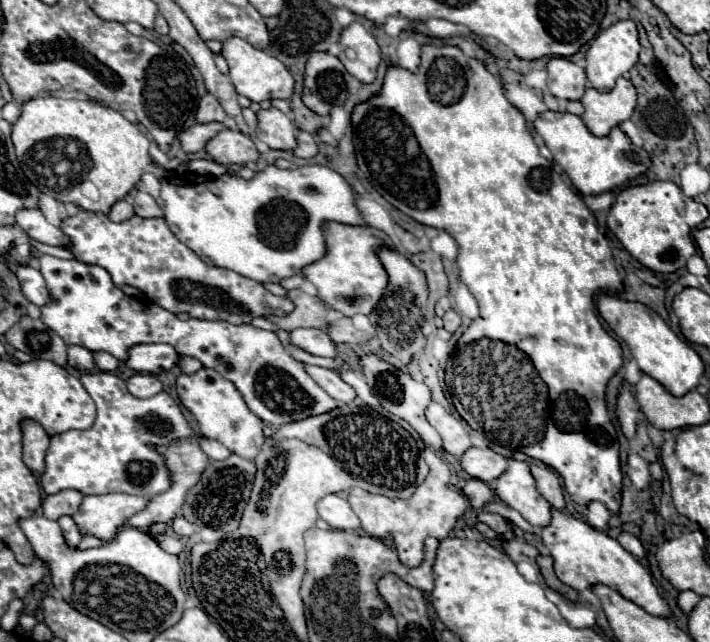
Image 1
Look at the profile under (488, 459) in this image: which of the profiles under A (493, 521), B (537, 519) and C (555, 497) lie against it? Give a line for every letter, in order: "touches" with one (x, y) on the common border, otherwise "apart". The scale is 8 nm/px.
A: apart
B: touches (501, 474)
C: apart

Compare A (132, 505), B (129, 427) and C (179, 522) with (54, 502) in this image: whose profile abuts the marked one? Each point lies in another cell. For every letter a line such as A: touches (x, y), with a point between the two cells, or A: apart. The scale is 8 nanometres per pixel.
A: touches (79, 506)
B: touches (64, 490)
C: apart

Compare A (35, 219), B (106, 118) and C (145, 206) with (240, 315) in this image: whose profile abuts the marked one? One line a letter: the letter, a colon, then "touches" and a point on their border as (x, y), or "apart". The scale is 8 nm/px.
A: touches (65, 236)
B: touches (94, 211)
C: touches (147, 217)

